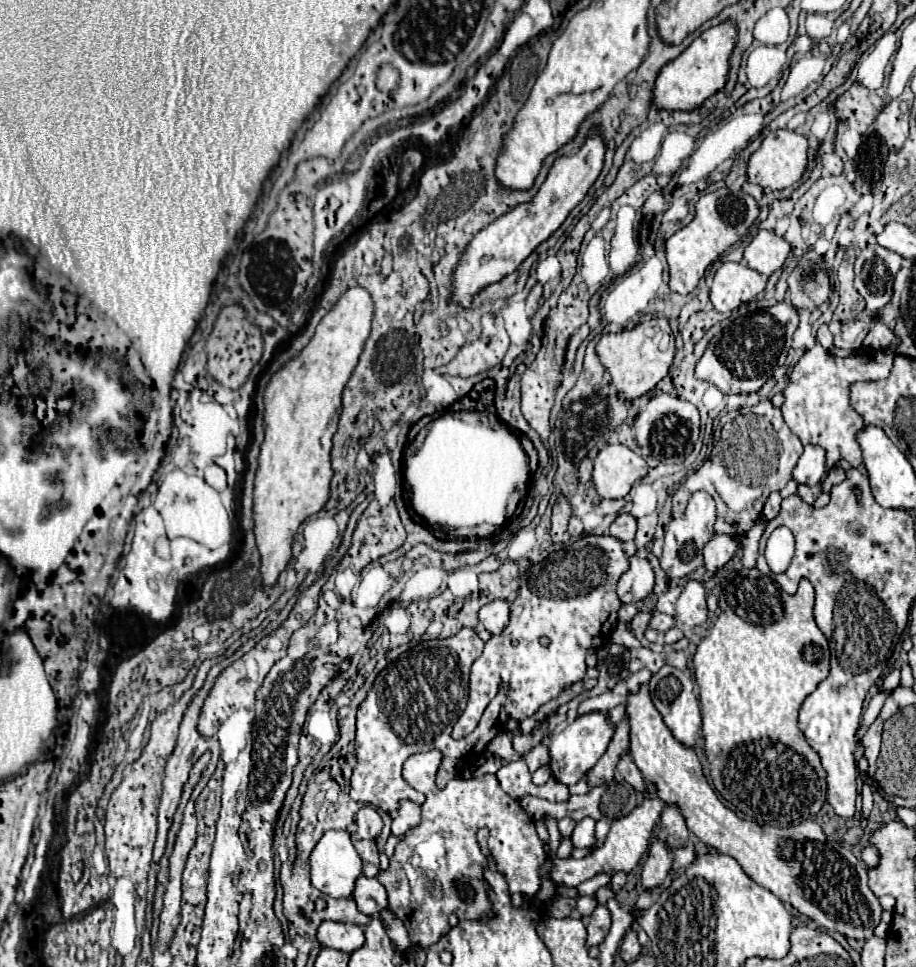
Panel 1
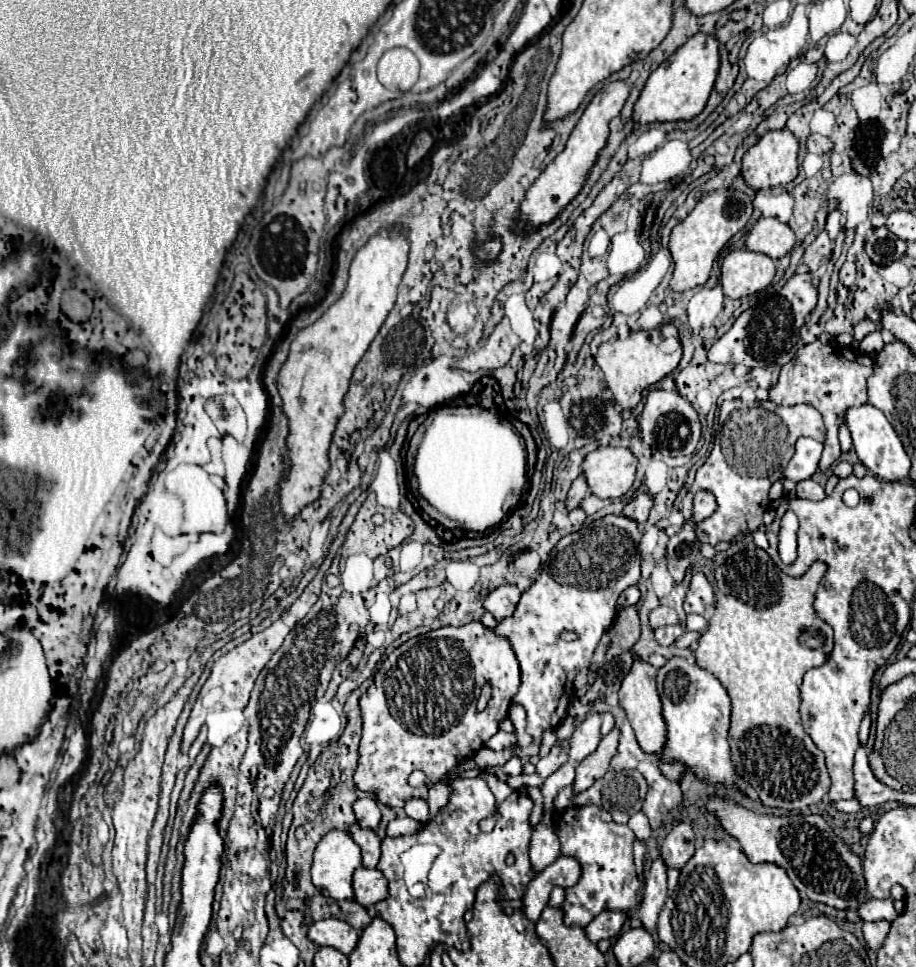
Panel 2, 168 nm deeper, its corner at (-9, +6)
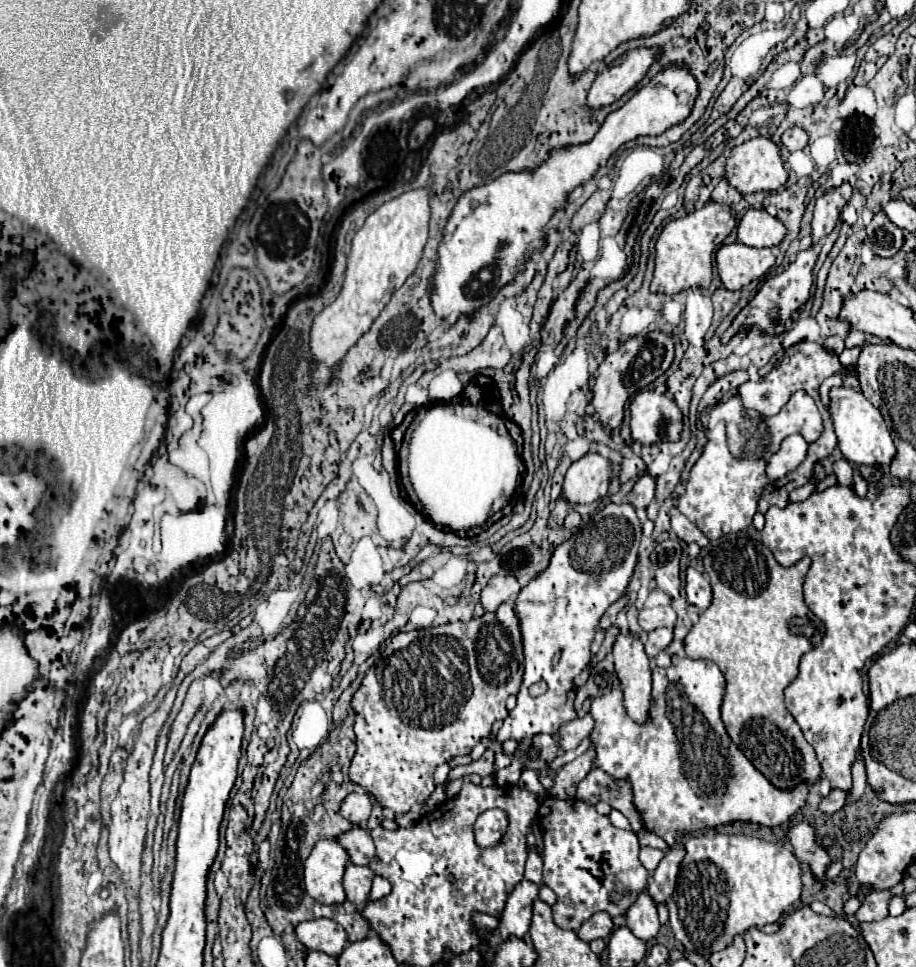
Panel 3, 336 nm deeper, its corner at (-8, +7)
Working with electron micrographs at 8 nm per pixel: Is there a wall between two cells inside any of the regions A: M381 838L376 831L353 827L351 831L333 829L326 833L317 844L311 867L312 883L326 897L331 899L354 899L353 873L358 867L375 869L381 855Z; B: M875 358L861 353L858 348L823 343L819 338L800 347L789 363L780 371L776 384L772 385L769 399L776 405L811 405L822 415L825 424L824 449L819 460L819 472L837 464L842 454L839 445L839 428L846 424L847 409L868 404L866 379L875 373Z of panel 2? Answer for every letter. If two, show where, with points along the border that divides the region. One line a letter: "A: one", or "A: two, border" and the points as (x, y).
A: two, border (351, 831), (350, 837), (360, 848), (362, 865)
B: one

